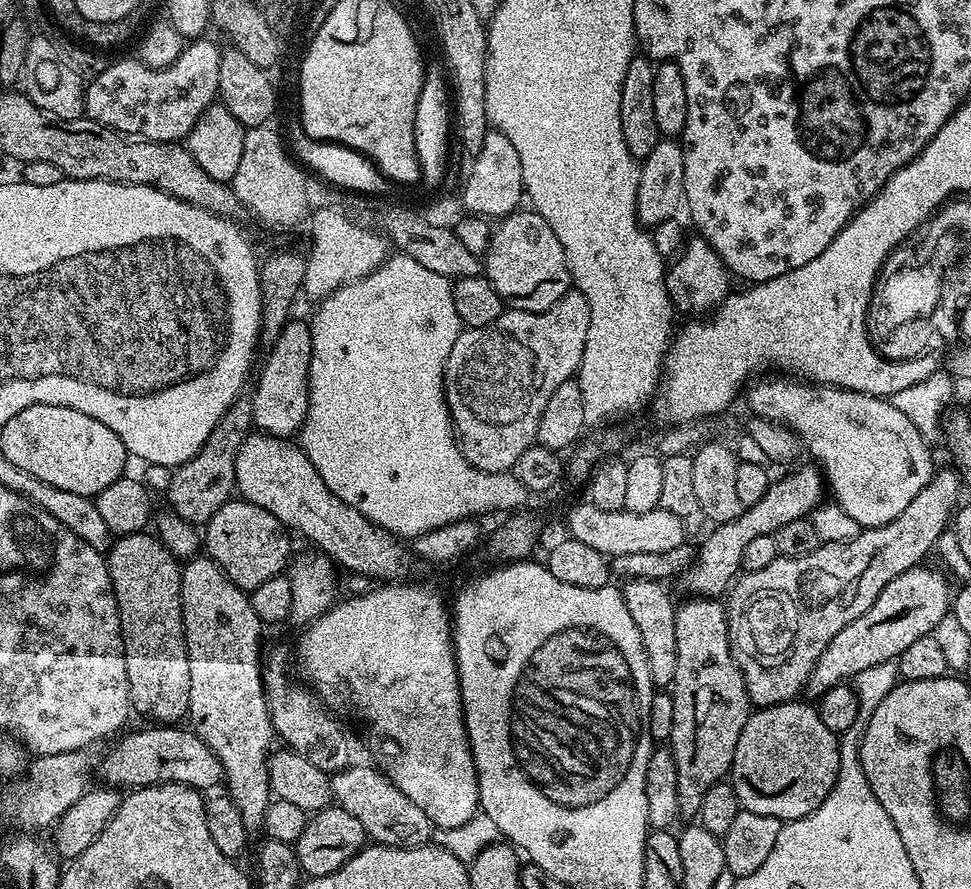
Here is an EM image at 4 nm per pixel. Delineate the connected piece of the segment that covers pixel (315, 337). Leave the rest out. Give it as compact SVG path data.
M403 254L389 255L383 264L378 265L368 276L361 280L355 280L349 284L343 284L338 290L334 290L329 296L319 301L316 317L310 320L312 330L312 357L310 358L310 374L308 375L308 413L298 433L300 448L314 462L314 470L326 482L328 489L346 506L358 510L370 522L374 522L382 530L386 530L391 536L401 541L415 541L430 530L438 530L447 524L453 524L459 520L471 520L481 518L487 512L504 512L516 510L524 499L530 496L524 488L518 476L511 471L487 472L478 470L460 452L460 441L456 439L456 429L452 426L452 415L448 412L448 403L444 397L444 371L446 362L450 358L450 350L454 350L454 342L458 342L462 331L460 315L454 310L454 298L452 297L452 284L442 274L434 274L426 270L414 258Z

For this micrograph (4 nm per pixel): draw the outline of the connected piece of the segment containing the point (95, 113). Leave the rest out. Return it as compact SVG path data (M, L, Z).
M196 38L185 47L178 62L165 68L151 68L139 58L109 63L87 81L84 89L84 110L87 119L102 126L110 126L124 136L140 136L144 140L167 144L187 141L190 130L194 130L194 122L198 122L198 118L202 118L204 111L217 99L220 90L221 55L221 49L216 49L208 38Z

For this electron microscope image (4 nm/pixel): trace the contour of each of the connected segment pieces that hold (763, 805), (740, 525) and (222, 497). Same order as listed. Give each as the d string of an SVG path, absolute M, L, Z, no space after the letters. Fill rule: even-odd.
M789 702L775 704L769 708L756 708L749 715L742 735L738 738L738 750L734 750L734 762L730 783L734 794L738 794L741 809L754 814L770 814L781 822L797 820L822 806L838 778L840 765L840 741L837 733L826 728L819 711L808 704Z
M811 463L804 464L801 466L801 468L793 467L791 470L793 472L788 472L785 474L784 477L781 478L781 480L773 479L771 483L768 485L768 489L766 490L766 494L762 494L762 502L754 502L754 506L750 506L749 508L745 508L744 512L742 514L738 514L738 518L734 518L730 522L726 522L725 524L718 524L715 525L711 530L712 533L705 535L703 537L704 545L701 546L701 548L698 548L698 551L695 553L694 559L691 564L688 565L687 568L684 569L682 573L682 581L684 580L684 588L686 591L688 591L687 595L692 598L720 598L725 595L729 591L730 585L737 579L738 573L741 571L740 563L742 562L742 553L746 551L746 546L748 543L751 542L754 538L762 538L763 536L771 536L775 534L775 532L778 531L779 528L782 526L786 526L786 522L794 522L795 520L803 520L805 517L807 517L809 514L808 512L812 512L816 508L816 503L820 500L820 495L825 495L826 492L826 481L819 469L819 467L813 466Z
M241 394L235 402L228 407L226 414L218 418L218 426L210 430L210 438L184 464L178 465L171 473L168 480L168 504L167 507L178 513L186 522L197 526L207 525L208 520L222 505L233 499L237 491L236 486L236 459L238 450L244 444L244 440L253 431L252 422L252 398L251 395Z

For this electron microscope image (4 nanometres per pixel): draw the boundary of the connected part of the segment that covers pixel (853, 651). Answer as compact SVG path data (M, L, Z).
M924 567L911 568L898 574L898 578L894 578L894 582L886 582L886 586L882 590L882 594L878 594L874 606L870 606L870 610L866 610L866 614L862 614L862 618L854 618L854 622L850 622L850 626L845 626L843 630L838 630L838 634L834 634L834 638L830 640L826 650L820 655L820 661L814 666L810 678L804 683L803 695L805 697L819 698L826 695L836 685L851 681L862 670L870 670L870 666L893 663L900 657L902 650L906 650L906 646L910 646L915 639L935 633L938 622L942 622L942 618L949 615L954 588L953 585L948 585L949 577L943 571L940 573L936 568Z

